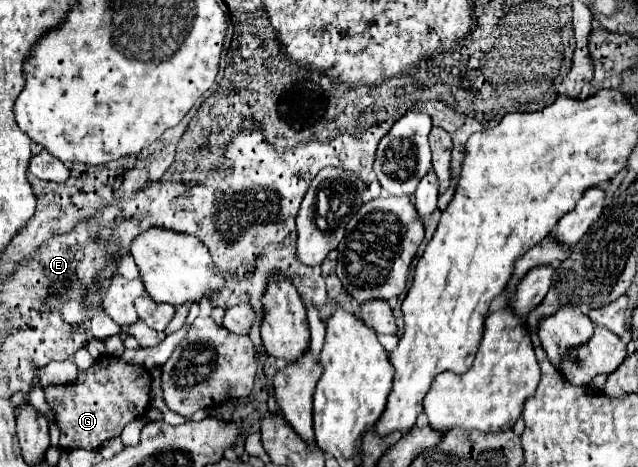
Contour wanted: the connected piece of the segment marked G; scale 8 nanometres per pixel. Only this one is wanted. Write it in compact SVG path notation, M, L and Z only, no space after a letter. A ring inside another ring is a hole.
M102 355L86 371L78 371L78 379L70 387L44 387L46 401L56 415L60 427L60 449L96 451L104 441L118 437L126 423L142 417L150 405L150 371L130 365L118 357Z

